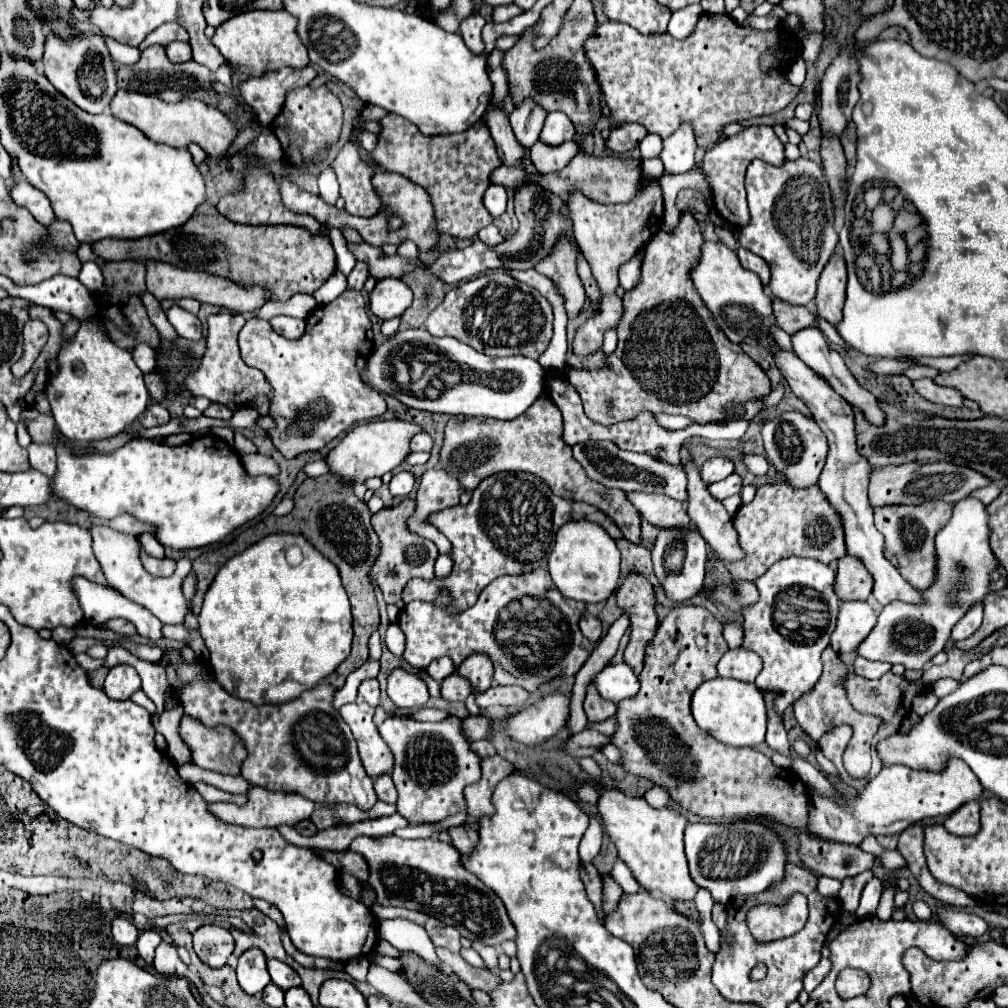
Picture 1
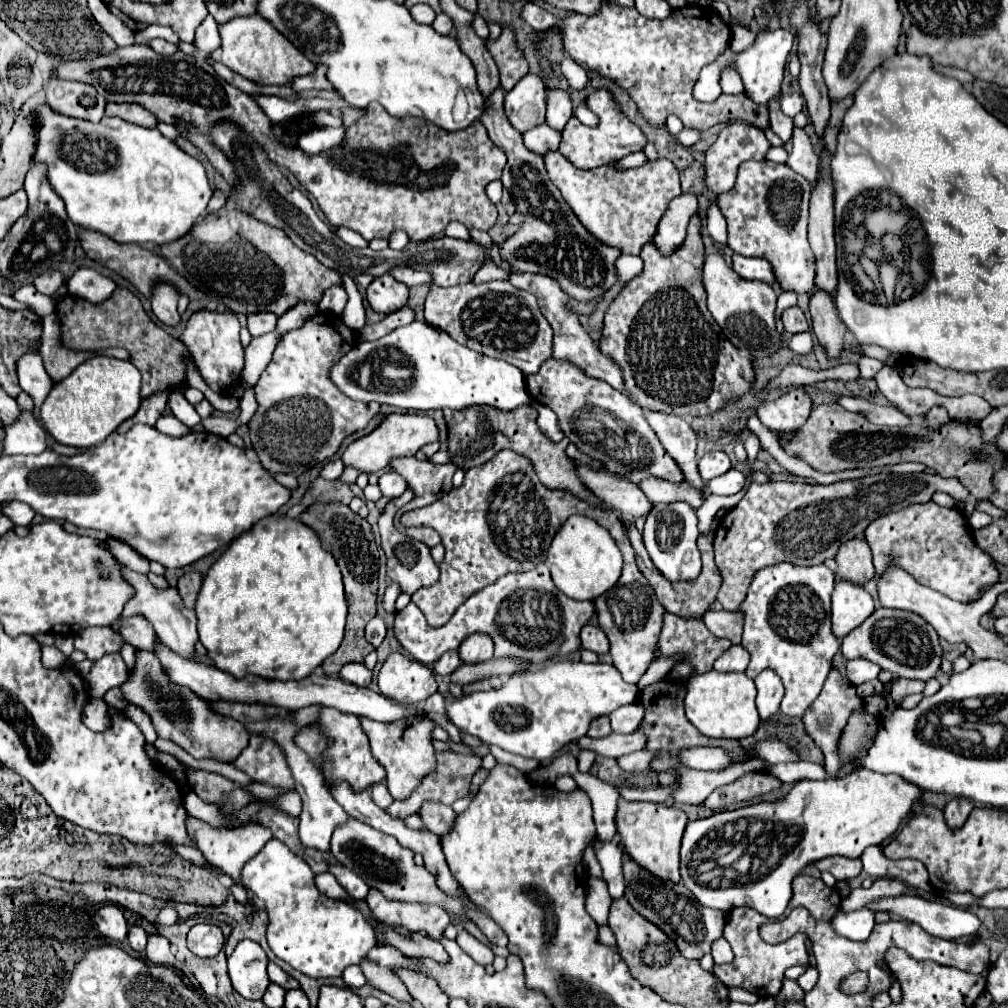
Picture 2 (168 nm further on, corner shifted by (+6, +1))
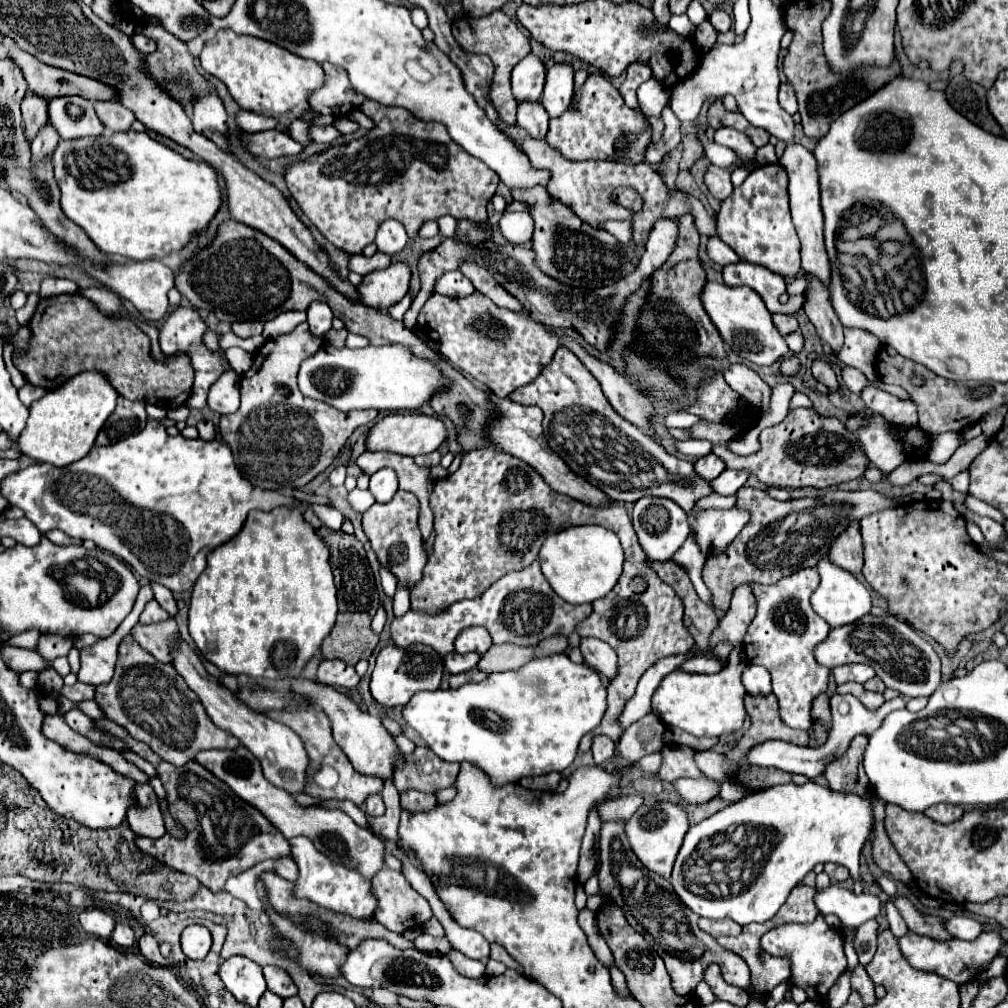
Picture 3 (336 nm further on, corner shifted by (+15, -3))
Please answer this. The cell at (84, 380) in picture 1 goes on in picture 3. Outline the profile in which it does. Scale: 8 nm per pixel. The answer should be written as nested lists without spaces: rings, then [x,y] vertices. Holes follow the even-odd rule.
[[[81,372],[73,376],[31,404],[25,432],[21,432],[21,440],[17,440],[19,452],[37,464],[51,464],[57,468],[65,468],[81,460],[89,454],[97,432],[115,410],[117,398],[119,394],[101,372]]]

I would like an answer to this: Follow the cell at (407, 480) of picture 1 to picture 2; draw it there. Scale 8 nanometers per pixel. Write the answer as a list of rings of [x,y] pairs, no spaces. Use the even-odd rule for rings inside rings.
[[[394,470],[384,472],[384,474],[380,476],[378,486],[380,486],[380,490],[382,490],[382,494],[384,494],[386,498],[398,498],[398,496],[402,496],[404,490],[408,488],[408,486],[406,486],[406,480],[404,480],[398,472],[394,472]]]

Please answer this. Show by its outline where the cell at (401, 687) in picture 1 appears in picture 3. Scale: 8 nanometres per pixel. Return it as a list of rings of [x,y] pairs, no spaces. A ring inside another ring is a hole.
[[[395,644],[385,646],[375,662],[371,676],[371,694],[377,704],[385,708],[405,706],[411,696],[419,690],[437,690],[441,686],[445,666],[443,658],[425,644],[413,644],[413,648],[397,648]]]

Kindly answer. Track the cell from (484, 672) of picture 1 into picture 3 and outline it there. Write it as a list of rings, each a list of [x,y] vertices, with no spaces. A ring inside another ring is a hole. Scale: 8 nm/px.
[[[469,626],[467,630],[463,630],[457,640],[455,640],[455,652],[459,654],[467,654],[467,652],[479,652],[485,654],[491,646],[491,636],[485,628],[481,626]]]

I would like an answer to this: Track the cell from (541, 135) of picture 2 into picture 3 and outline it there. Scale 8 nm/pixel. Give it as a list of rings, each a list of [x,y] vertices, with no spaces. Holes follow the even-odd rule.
[[[525,100],[525,104],[519,104],[517,110],[517,124],[533,138],[545,138],[547,134],[547,122],[549,122],[549,114],[545,112],[545,108],[541,108],[541,102],[529,102]]]

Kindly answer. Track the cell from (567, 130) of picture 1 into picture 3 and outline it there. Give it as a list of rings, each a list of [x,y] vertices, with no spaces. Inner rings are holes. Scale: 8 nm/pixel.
[[[555,62],[547,70],[547,82],[541,96],[547,114],[551,118],[561,116],[567,110],[571,96],[573,96],[573,66],[569,62],[565,64]]]

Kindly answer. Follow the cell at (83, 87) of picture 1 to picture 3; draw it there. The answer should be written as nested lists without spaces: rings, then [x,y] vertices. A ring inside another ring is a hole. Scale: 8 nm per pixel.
[[[53,98],[49,102],[49,122],[63,140],[101,136],[105,130],[101,120],[97,120],[93,104],[83,98]]]

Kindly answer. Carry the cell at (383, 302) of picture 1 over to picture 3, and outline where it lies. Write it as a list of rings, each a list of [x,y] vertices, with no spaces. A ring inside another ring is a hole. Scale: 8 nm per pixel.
[[[391,262],[389,268],[363,276],[357,290],[361,294],[361,302],[381,310],[393,306],[407,294],[409,280],[411,280],[409,266],[405,262]]]

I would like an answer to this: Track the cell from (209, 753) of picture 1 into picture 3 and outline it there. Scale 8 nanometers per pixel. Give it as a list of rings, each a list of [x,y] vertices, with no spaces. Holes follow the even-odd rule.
[[[125,636],[119,644],[115,672],[121,674],[95,688],[97,706],[107,720],[123,726],[135,740],[145,742],[161,760],[183,766],[201,750],[239,746],[239,740],[233,734],[217,728],[209,720],[201,700],[185,684],[181,674],[173,666],[153,660],[153,656],[149,656],[149,652],[145,652],[131,636]]]

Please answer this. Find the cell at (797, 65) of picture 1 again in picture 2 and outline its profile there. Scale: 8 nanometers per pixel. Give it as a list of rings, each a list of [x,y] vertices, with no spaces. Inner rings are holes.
[[[776,97],[769,104],[769,124],[775,134],[786,143],[793,133],[793,119],[781,111],[780,97]]]

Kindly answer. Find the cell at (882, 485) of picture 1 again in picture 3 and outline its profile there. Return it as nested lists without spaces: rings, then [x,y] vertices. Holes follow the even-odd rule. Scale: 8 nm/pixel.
[[[739,488],[737,506],[751,512],[749,524],[731,542],[727,554],[709,558],[703,570],[703,580],[713,594],[713,606],[727,610],[733,590],[739,584],[775,584],[777,580],[801,570],[815,566],[821,556],[827,556],[833,540],[843,532],[851,520],[861,520],[883,508],[893,508],[897,502],[875,490],[857,492],[827,492],[821,498],[799,498],[789,502],[773,500],[767,492],[755,488]]]

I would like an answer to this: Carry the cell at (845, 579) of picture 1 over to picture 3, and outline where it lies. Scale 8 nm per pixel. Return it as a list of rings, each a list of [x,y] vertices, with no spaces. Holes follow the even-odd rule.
[[[853,520],[829,548],[829,560],[851,574],[859,574],[863,568],[863,540],[861,526]]]

